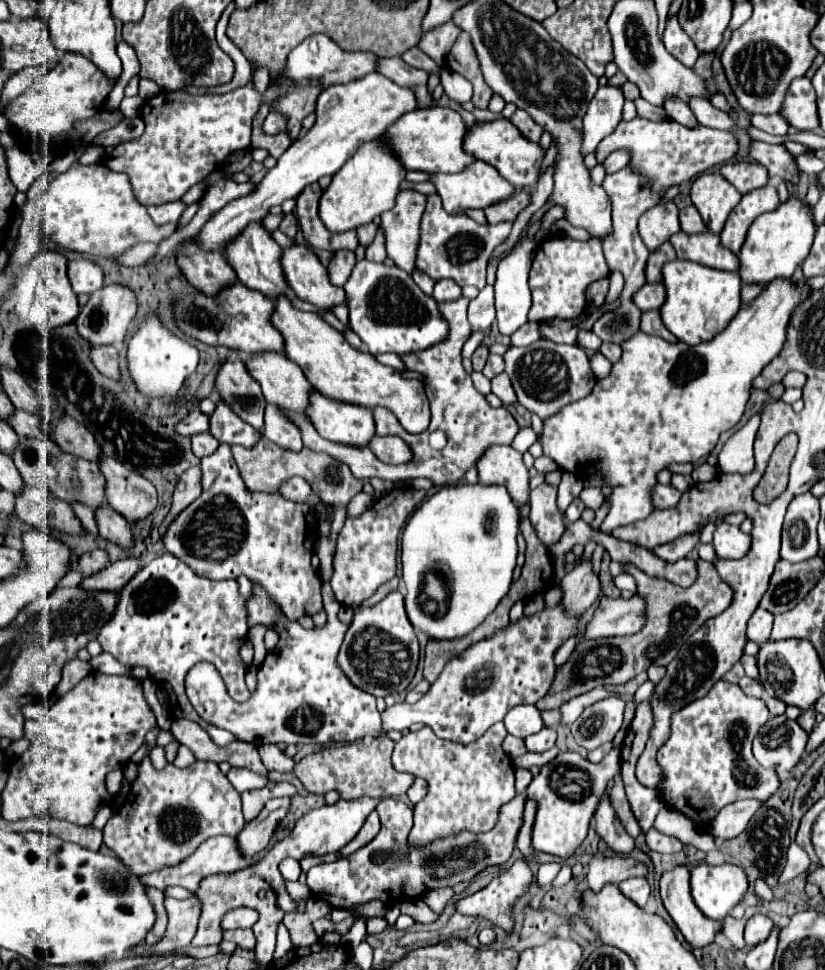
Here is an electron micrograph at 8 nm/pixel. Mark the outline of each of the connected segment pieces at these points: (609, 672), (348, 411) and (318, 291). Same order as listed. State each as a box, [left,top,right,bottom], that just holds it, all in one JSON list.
[[536,559,732,711],[306,391,376,447],[282,245,346,309]]

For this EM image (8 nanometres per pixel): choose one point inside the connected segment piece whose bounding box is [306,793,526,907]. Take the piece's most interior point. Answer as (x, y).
(387, 869)

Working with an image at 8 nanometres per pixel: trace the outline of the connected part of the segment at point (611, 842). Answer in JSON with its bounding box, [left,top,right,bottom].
[594,793,634,853]

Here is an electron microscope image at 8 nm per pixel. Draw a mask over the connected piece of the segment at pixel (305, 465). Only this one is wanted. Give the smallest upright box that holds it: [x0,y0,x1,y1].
[232,437,362,505]

